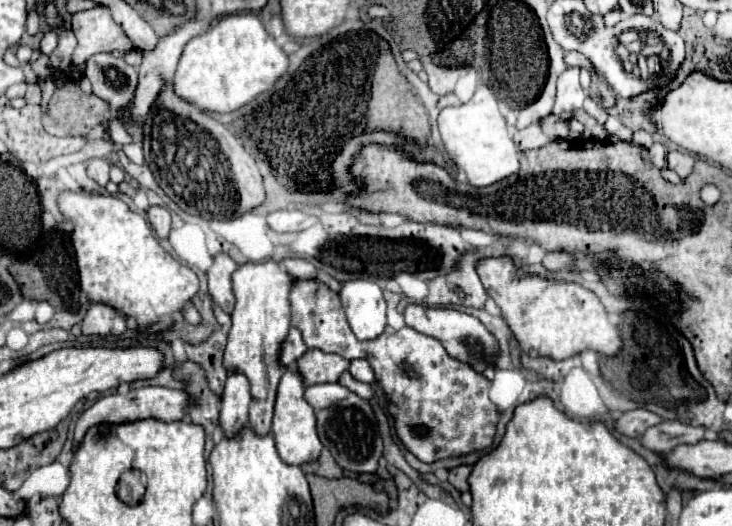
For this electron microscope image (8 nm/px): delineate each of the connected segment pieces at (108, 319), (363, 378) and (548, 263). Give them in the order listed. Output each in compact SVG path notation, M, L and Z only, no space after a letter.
M95 302L89 306L89 310L81 322L81 328L83 328L85 336L123 334L125 332L125 314L119 314L119 310L115 310L113 306Z
M351 360L349 372L359 382L375 382L375 372L367 360Z
M547 252L543 258L543 266L547 270L563 270L563 268L573 268L575 258L573 254L567 252Z

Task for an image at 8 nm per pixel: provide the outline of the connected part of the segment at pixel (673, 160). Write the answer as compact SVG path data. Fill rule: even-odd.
M671 150L667 154L667 168L675 170L681 178L687 178L693 172L695 166L695 158L687 152L679 152L679 150Z

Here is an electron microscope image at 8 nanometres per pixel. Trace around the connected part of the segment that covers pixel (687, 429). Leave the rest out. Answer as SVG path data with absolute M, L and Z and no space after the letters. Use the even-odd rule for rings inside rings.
M665 420L659 426L649 428L641 436L641 442L645 448L653 452L669 454L679 444L695 444L701 442L703 438L705 438L705 426L685 424L679 420Z

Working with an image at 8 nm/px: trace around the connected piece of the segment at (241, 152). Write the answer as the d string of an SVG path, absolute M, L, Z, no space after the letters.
M167 82L143 120L143 154L161 190L187 214L207 220L237 218L265 198L261 172L241 140L219 120L179 98Z

